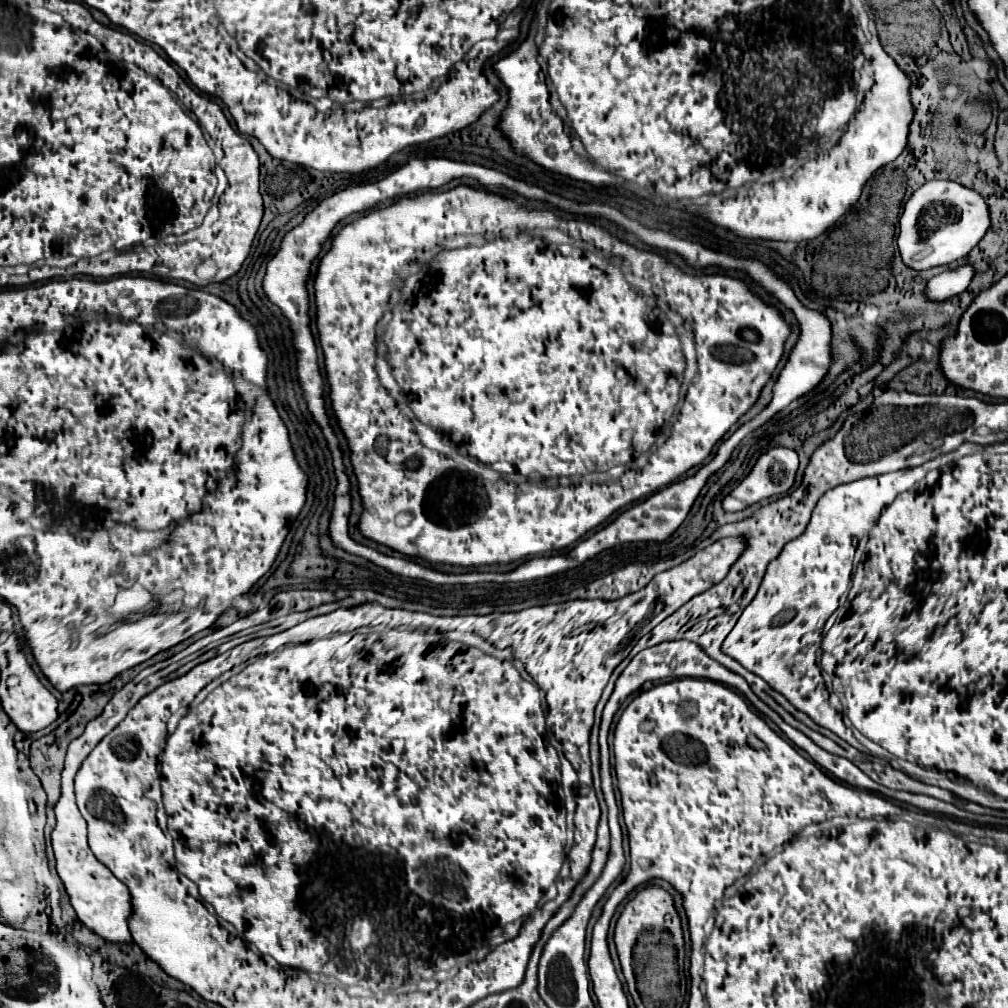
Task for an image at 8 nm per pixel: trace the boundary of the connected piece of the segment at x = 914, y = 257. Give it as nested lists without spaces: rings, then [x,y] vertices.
[[[930,180],[920,186],[904,206],[900,216],[898,250],[906,266],[928,270],[964,258],[988,232],[990,208],[982,194],[954,180]]]

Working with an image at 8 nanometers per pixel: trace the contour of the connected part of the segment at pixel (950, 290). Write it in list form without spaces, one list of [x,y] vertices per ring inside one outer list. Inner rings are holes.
[[[966,262],[958,268],[950,268],[942,274],[936,274],[926,282],[924,298],[928,302],[946,302],[946,300],[962,294],[964,290],[968,290],[968,284],[974,278],[974,274],[976,274],[976,270],[970,262]]]

